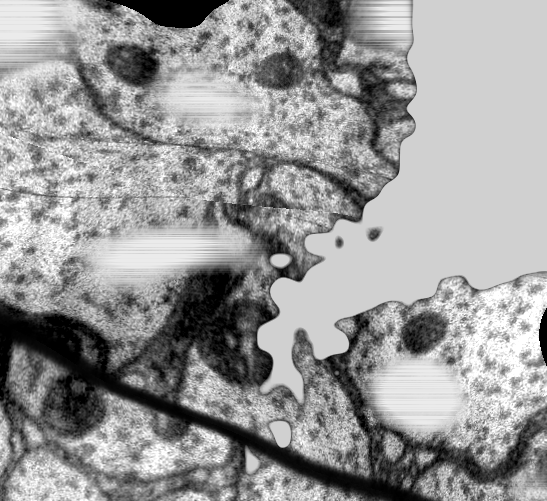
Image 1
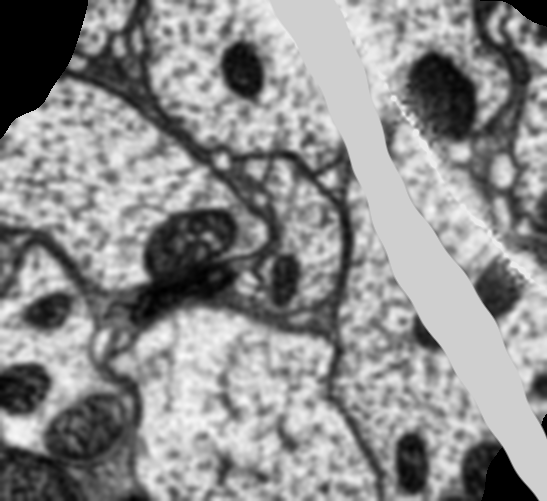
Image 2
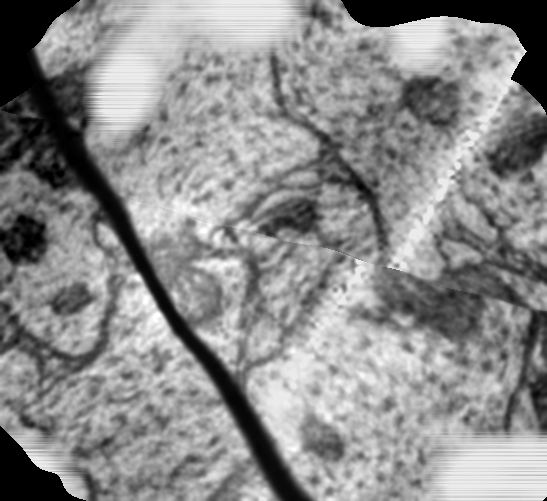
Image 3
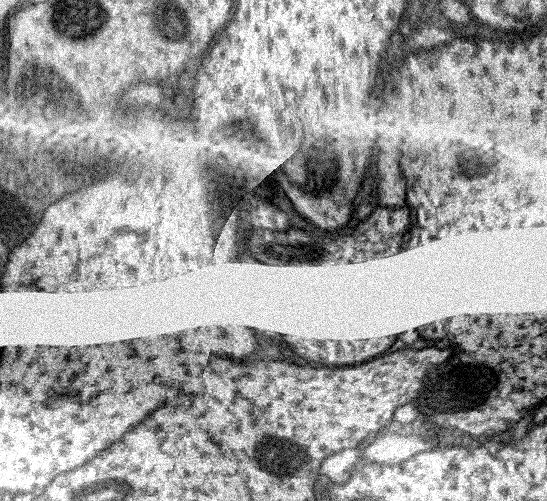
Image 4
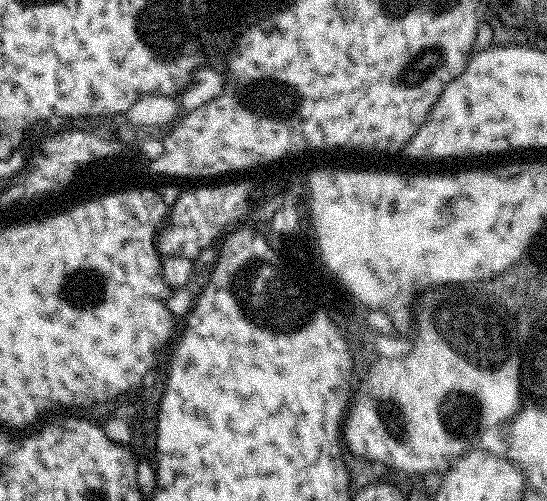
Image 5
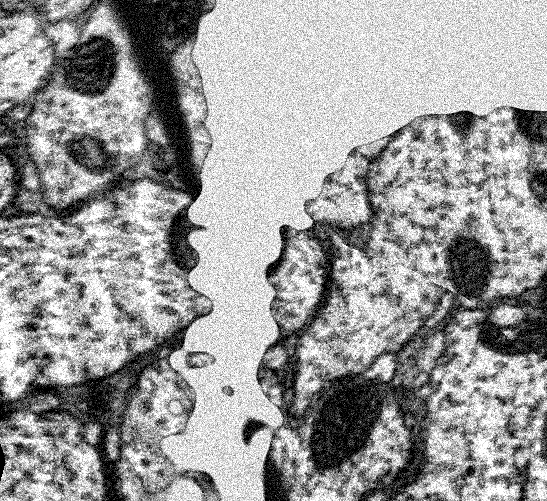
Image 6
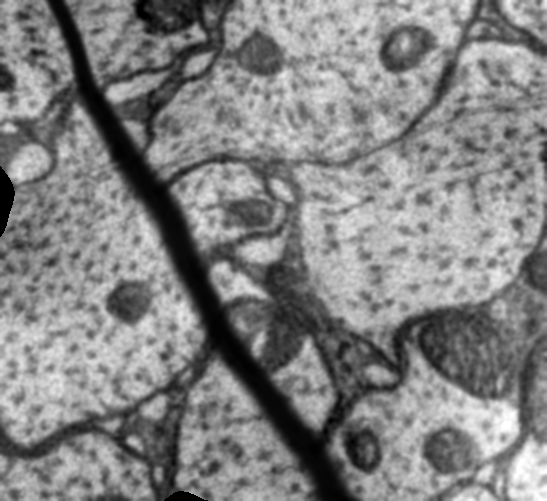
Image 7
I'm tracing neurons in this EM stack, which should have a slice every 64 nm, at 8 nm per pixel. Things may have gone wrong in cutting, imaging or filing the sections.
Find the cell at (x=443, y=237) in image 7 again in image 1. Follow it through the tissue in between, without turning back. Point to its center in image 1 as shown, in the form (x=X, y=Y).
(x=82, y=229)

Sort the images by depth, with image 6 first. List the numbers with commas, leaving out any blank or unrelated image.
6, 2, 5, 4, 3, 7, 1

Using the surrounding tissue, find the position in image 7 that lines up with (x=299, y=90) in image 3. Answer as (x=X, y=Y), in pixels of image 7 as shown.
(x=346, y=133)

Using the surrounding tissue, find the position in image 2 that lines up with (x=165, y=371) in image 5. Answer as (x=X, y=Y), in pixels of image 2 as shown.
(x=161, y=124)

